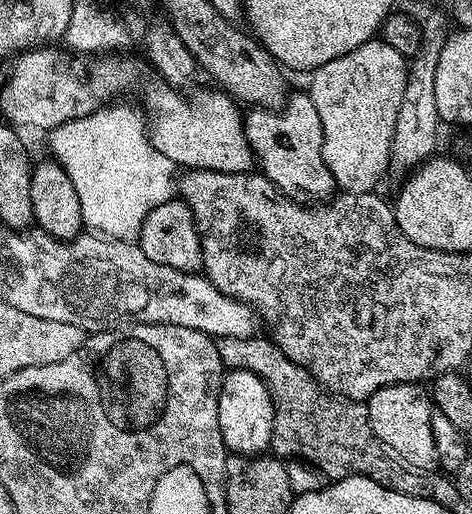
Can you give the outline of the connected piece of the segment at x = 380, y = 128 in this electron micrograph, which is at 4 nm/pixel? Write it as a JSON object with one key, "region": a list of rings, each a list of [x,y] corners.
{"region":[[[380,38],[371,39],[351,50],[351,54],[331,58],[331,62],[313,69],[313,81],[307,85],[307,91],[311,102],[315,102],[315,110],[319,110],[323,134],[321,153],[331,170],[334,185],[341,192],[372,192],[378,187],[376,184],[387,176],[391,138],[395,134],[395,118],[399,118],[399,102],[403,102],[403,86],[407,86],[408,69],[407,58]]]}

